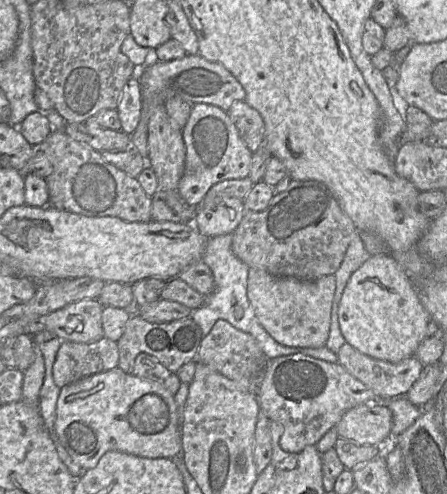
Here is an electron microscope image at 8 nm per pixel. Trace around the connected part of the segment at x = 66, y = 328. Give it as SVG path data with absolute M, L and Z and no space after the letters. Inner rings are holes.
M82 299L37 318L24 331L28 331L30 336L40 331L49 331L62 341L95 342L104 337L103 307L98 299Z

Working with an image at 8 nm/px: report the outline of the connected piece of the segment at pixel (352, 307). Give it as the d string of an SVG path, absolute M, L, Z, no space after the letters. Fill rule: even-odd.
M390 254L372 255L351 275L338 306L338 322L346 343L367 356L391 363L415 356L430 319L417 287Z

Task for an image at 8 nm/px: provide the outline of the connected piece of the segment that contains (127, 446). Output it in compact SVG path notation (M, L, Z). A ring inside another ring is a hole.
M121 368L93 374L60 389L55 430L72 459L86 471L94 468L107 451L121 451L146 458L171 458L182 454L181 418L171 394L160 383L126 373Z

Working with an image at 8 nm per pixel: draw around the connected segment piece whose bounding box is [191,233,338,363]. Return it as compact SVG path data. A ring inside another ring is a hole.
M228 233L210 237L206 241L205 250L201 260L207 264L213 272L215 287L213 292L206 296L204 304L199 308L193 309L191 314L195 323L201 328L203 336L206 336L210 332L216 321L219 319L226 320L236 329L253 336L269 360L279 356L301 353L306 356L324 360L330 363L337 363L337 355L325 346L320 348L285 346L278 343L265 330L258 320L255 311L247 297L249 267L233 253L231 247L232 238L232 233Z

